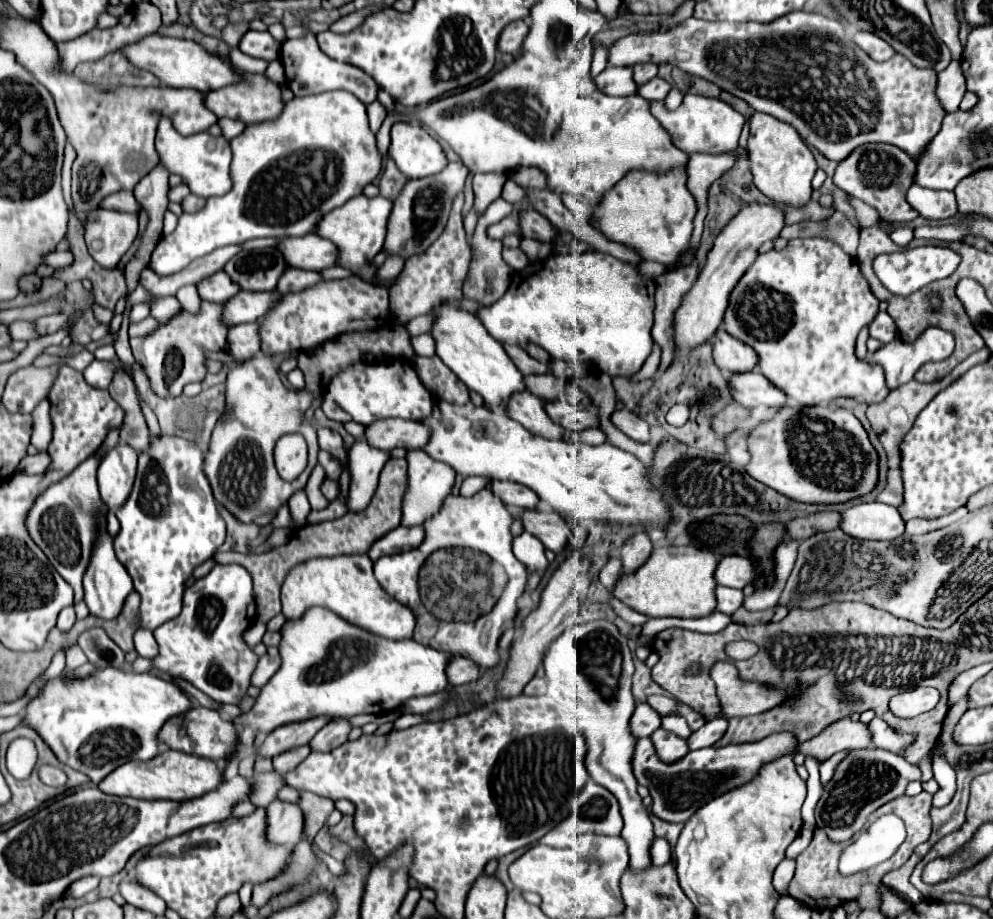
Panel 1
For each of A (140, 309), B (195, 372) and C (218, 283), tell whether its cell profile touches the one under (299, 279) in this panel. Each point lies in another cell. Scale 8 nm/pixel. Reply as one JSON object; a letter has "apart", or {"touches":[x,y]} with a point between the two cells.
{"A":"apart","B":"apart","C":"apart"}

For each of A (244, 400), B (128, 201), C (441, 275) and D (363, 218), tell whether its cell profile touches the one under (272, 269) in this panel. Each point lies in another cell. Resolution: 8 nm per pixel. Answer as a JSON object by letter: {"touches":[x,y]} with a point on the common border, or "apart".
{"A":"apart","B":"apart","C":"apart","D":"apart"}

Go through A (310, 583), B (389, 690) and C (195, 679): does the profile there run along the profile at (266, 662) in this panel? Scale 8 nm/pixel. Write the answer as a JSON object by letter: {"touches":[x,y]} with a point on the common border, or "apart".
{"A":"apart","B":{"touches":[277,668]},"C":{"touches":[254,671]}}

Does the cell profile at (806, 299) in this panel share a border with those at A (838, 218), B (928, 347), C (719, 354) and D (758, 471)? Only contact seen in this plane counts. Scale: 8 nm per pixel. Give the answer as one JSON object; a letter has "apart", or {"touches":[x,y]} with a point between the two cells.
{"A":{"touches":[825,237]},"B":{"touches":[882,372]},"C":{"touches":[743,343]},"D":{"touches":[816,405]}}

